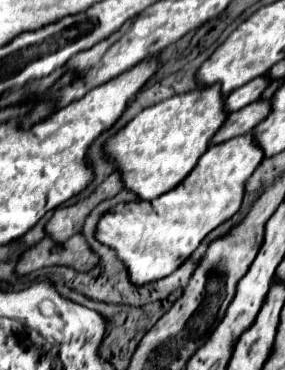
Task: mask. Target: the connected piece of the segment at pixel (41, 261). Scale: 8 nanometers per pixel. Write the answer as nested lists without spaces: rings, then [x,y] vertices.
[[[82,233],[74,235],[62,245],[50,237],[44,237],[20,257],[16,273],[26,275],[48,265],[72,265],[78,271],[90,271],[96,267],[96,263],[98,255],[90,249]]]

